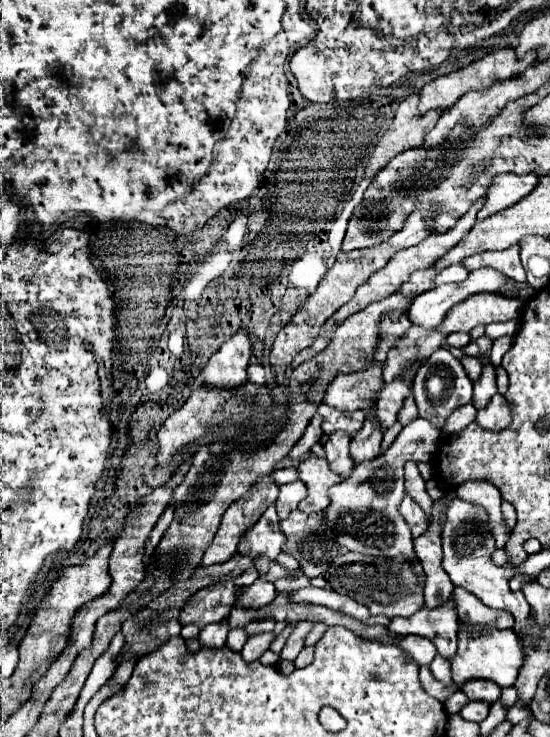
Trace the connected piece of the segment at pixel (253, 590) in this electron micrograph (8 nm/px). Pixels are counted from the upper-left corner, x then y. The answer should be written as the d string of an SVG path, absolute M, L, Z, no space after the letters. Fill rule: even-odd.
M253 582L249 588L245 588L239 598L237 598L237 606L245 608L245 610L259 610L267 604L271 604L277 598L277 590L271 582Z

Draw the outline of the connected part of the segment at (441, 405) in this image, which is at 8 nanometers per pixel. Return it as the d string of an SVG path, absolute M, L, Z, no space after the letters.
M441 348L433 352L433 356L429 356L425 364L417 370L415 380L413 380L413 396L419 408L419 416L431 420L437 428L441 428L453 408L471 402L473 388L471 388L469 376L465 374L463 364L447 348Z

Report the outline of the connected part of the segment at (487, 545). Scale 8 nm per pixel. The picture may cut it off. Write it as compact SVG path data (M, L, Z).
M453 492L445 494L449 498L449 510L447 510L447 522L443 528L443 570L449 574L451 582L455 586L461 586L475 594L483 604L491 608L507 610L515 616L516 625L514 631L519 633L529 620L529 604L522 592L513 592L509 588L509 578L515 574L513 570L505 570L503 566L495 566L491 562L491 552L495 550L495 540L491 536L491 530L487 526L487 512L481 506L463 502L453 496Z

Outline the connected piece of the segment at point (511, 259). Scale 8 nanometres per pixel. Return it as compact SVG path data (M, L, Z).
M513 244L513 246L505 248L505 250L493 250L493 252L473 254L469 258L465 258L463 264L469 270L477 270L481 266L491 266L491 268L501 270L503 274L507 274L515 282L525 282L525 270L523 270L521 260L519 260L519 248L517 248L517 244Z

